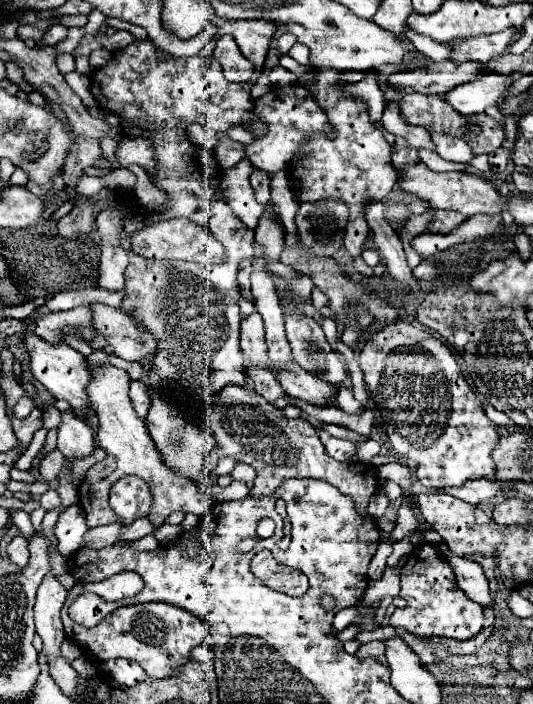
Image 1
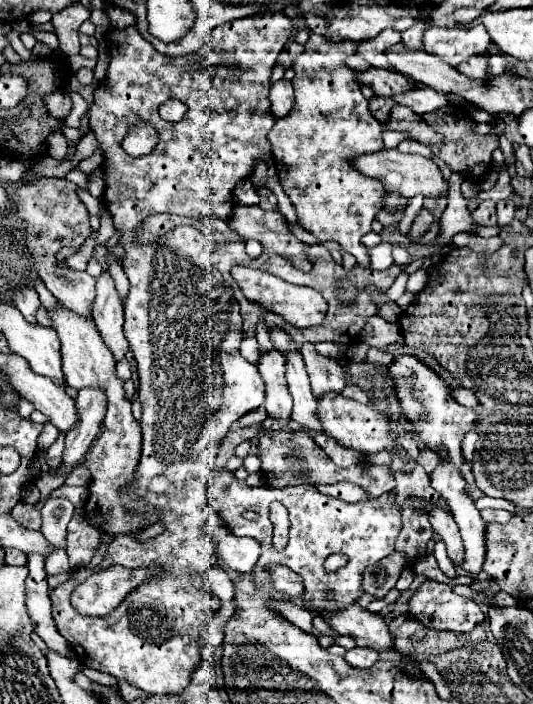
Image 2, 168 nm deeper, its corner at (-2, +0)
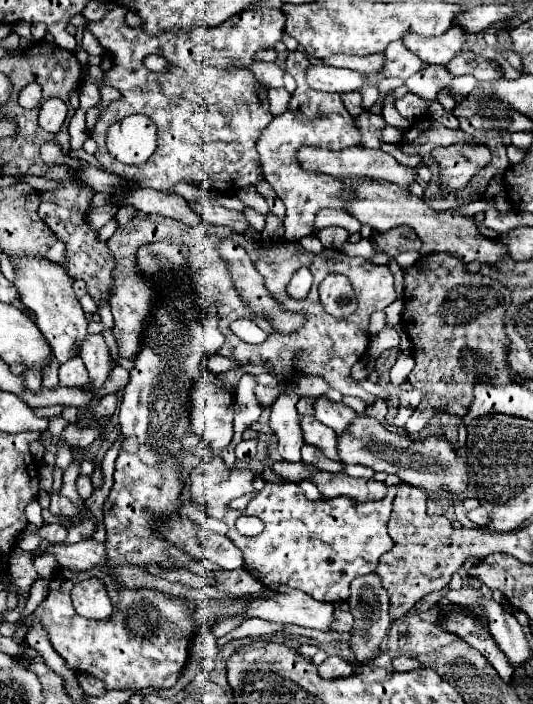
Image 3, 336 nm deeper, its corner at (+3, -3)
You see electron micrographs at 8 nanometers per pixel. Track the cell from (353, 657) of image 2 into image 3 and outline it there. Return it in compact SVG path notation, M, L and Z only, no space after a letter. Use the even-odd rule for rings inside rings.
M333 655L333 657L327 657L327 659L319 665L319 675L321 675L321 677L327 677L327 679L347 677L347 675L351 675L353 669L355 669L355 663L353 663L351 659Z

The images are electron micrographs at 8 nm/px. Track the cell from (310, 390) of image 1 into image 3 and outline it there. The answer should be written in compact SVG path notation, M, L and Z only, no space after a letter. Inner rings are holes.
M357 415L353 425L337 439L337 453L343 463L361 463L375 471L385 471L397 475L403 483L423 487L429 491L455 491L461 493L467 489L469 475L465 459L459 457L449 441L443 437L427 437L427 439L409 439L405 435L397 435L387 431L377 419L369 415Z

